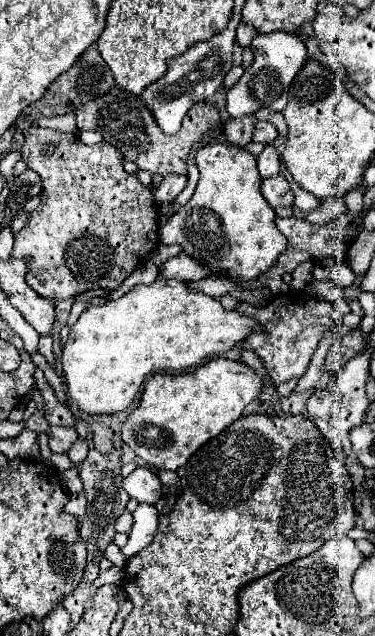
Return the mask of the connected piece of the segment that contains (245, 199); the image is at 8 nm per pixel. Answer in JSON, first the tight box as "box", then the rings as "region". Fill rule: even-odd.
{"box":[160,142,286,280],"region":[[[210,142],[196,152],[196,166],[200,180],[192,200],[174,212],[164,226],[160,226],[160,238],[164,244],[180,244],[190,258],[202,262],[202,266],[214,270],[212,276],[232,280],[256,280],[260,274],[274,266],[276,258],[286,250],[286,238],[276,230],[276,212],[264,200],[260,192],[260,174],[256,168],[256,156],[228,142]]]}

